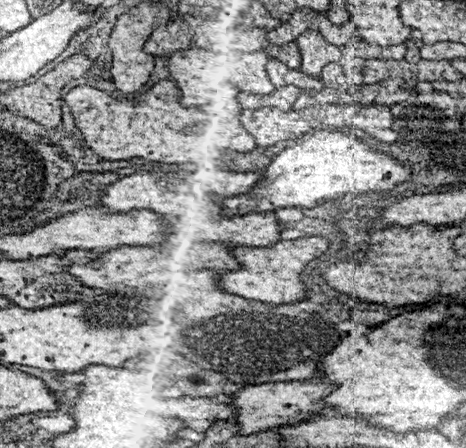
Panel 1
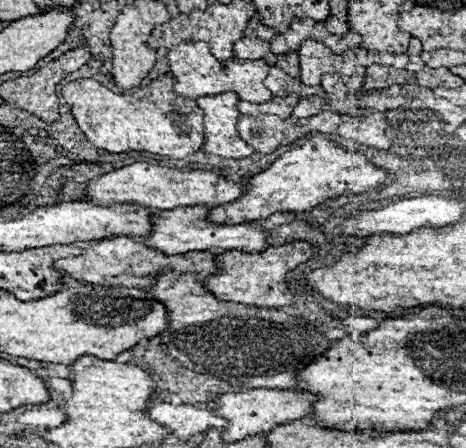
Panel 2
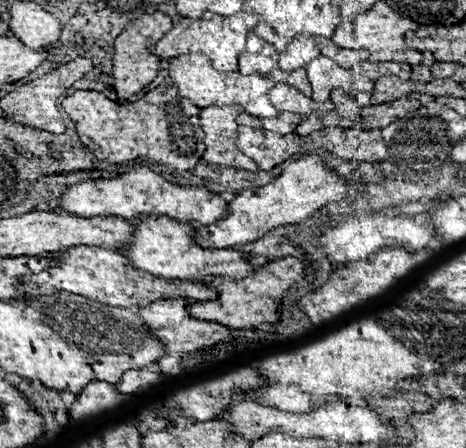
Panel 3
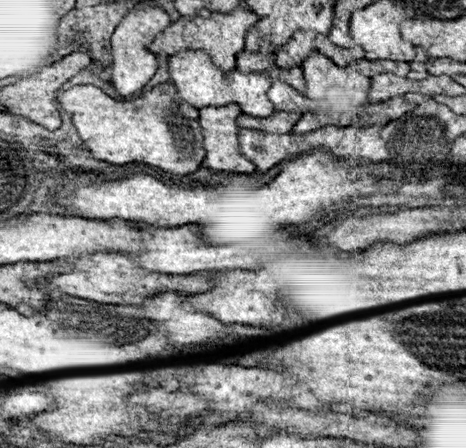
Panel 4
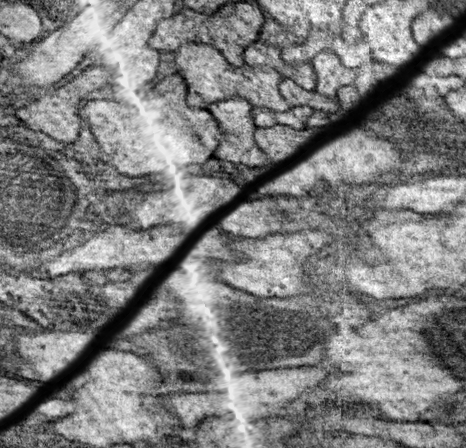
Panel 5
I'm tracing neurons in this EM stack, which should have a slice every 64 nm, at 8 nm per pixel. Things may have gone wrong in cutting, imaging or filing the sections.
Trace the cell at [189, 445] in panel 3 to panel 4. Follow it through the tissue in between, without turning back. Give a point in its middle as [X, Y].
[236, 443]

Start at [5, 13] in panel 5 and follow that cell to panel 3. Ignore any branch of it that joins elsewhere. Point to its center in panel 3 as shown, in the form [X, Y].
[40, 30]

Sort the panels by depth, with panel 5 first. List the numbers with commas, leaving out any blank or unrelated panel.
5, 1, 2, 4, 3

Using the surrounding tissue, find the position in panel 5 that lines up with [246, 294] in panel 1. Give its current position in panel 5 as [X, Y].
[233, 283]

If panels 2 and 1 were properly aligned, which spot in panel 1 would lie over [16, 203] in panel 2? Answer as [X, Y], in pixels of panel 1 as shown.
[15, 209]

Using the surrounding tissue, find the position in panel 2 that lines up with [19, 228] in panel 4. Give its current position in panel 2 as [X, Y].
[16, 215]

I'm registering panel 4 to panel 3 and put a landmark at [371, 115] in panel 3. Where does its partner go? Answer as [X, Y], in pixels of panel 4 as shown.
[368, 115]

